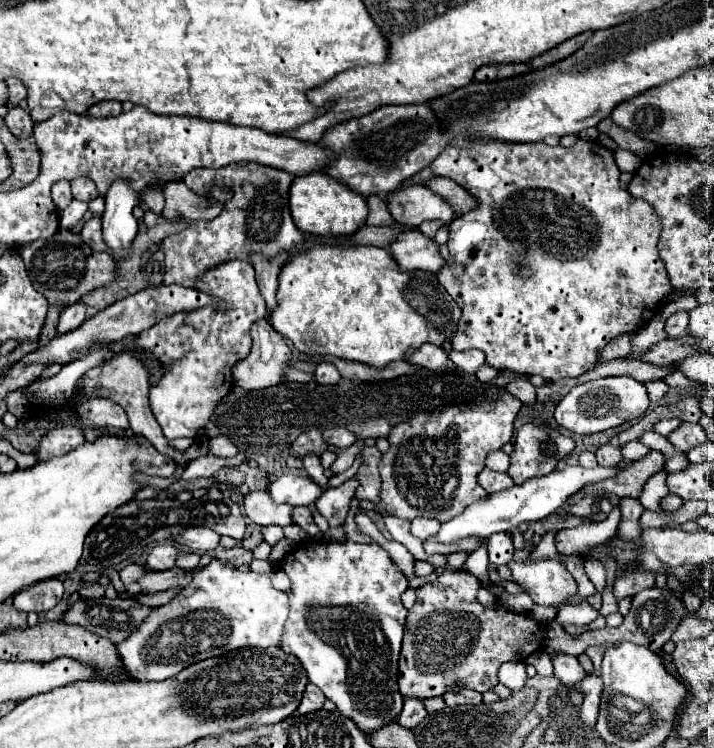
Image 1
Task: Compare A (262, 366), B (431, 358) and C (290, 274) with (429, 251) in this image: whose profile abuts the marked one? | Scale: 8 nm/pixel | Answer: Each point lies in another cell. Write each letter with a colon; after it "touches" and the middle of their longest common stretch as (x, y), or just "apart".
A: apart
B: apart
C: touches (408, 270)

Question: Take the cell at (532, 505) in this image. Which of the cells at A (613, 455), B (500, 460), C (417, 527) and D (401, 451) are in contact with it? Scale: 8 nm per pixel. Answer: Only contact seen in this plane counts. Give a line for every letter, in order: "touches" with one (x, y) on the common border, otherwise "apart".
A: touches (610, 465)
B: apart
C: touches (437, 530)
D: touches (465, 509)

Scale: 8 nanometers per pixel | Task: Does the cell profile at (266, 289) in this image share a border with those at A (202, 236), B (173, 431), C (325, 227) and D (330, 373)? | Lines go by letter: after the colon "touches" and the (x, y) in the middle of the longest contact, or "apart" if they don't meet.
A: touches (268, 258)
B: touches (258, 286)
C: apart
D: apart

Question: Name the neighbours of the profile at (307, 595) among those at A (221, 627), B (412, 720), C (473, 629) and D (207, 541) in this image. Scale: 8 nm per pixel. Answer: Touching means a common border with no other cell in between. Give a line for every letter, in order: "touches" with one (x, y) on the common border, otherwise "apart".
A: touches (286, 618)
B: touches (401, 709)
C: touches (399, 656)
D: apart

